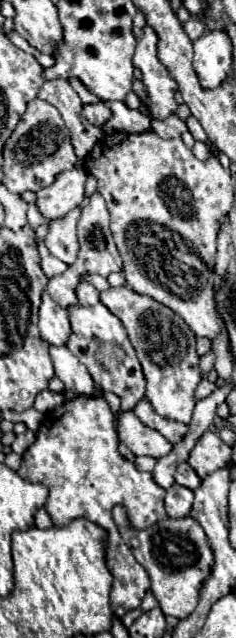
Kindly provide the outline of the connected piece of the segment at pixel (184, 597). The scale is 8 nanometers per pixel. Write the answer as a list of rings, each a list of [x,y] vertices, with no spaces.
[[[121,504],[113,506],[113,518],[115,524],[119,526],[121,538],[129,544],[137,562],[147,570],[151,580],[151,592],[155,594],[163,614],[175,616],[179,620],[187,618],[195,610],[201,584],[209,576],[213,566],[213,550],[199,522],[193,520],[191,516],[167,518],[147,530],[137,530],[131,526],[127,510]]]

